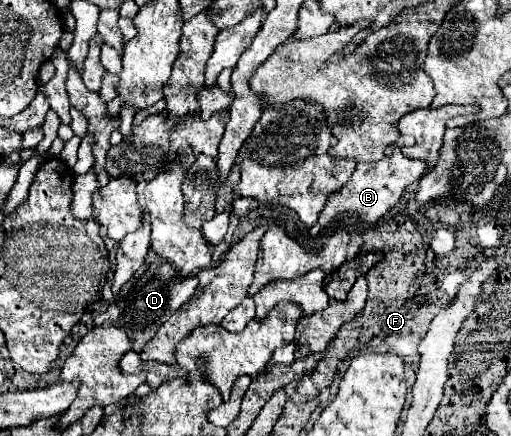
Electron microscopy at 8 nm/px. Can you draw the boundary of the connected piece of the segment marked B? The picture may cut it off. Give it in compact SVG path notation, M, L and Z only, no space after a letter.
M399 147L393 149L391 157L383 157L377 163L357 163L351 179L327 199L327 205L319 217L357 217L357 223L351 225L351 233L353 233L353 227L361 227L363 223L375 223L391 207L397 205L407 185L421 179L421 175L425 173L425 167L427 167L425 161L407 159Z

